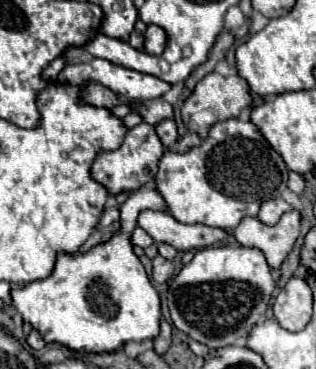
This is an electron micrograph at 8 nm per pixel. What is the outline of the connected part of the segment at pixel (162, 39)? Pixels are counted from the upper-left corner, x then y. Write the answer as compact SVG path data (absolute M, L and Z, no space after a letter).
M148 25L146 39L144 39L144 51L148 55L160 55L164 47L166 47L166 33L156 25Z

